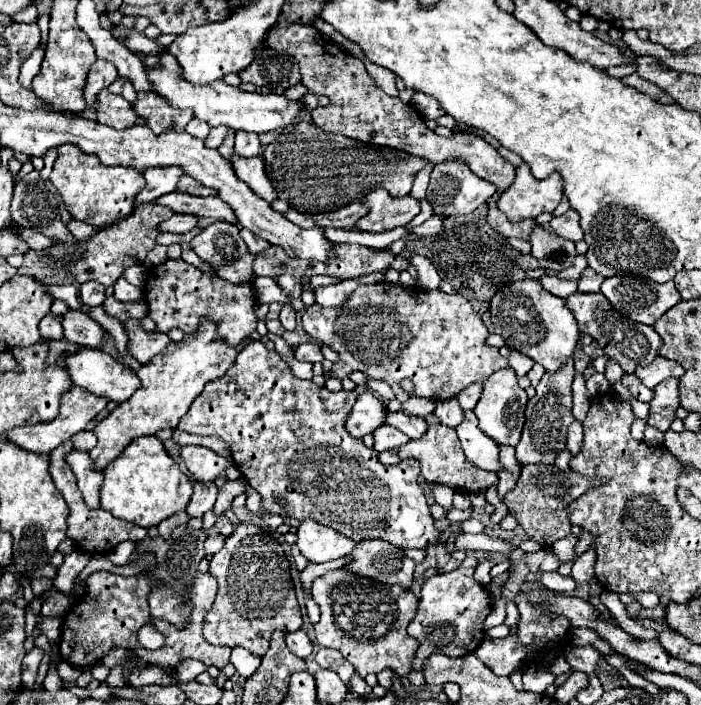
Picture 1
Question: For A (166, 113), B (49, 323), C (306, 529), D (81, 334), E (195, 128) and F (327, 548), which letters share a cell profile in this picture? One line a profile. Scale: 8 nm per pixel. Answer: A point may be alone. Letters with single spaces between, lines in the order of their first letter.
A
B
C F
D
E

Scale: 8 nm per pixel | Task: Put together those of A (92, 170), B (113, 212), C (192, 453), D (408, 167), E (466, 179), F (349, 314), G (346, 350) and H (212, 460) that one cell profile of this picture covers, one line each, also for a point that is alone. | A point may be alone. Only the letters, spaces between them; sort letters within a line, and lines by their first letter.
A B
C H
D
E
F G

